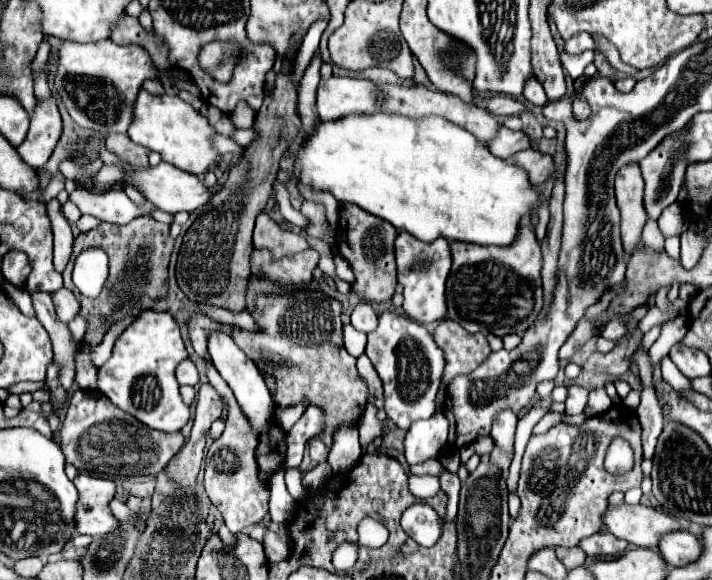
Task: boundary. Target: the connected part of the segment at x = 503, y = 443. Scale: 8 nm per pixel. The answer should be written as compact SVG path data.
M501 410L495 420L493 420L493 430L491 436L497 446L505 450L513 450L513 438L515 438L515 426L517 426L517 416L513 410Z

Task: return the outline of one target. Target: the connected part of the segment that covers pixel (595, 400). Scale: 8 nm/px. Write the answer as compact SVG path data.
M597 388L597 390L589 390L589 404L585 408L585 416L597 416L605 410L611 408L611 398L607 396L605 388Z

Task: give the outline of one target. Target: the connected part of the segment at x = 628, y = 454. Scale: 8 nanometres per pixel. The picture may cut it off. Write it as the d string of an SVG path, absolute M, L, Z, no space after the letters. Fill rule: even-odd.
M615 438L607 450L605 456L604 467L609 474L625 474L633 468L633 450L629 446L627 440L623 438Z

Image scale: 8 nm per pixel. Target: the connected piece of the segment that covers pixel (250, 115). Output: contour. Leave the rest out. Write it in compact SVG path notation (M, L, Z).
M239 102L231 114L231 120L237 128L251 128L255 122L255 110L247 102Z

